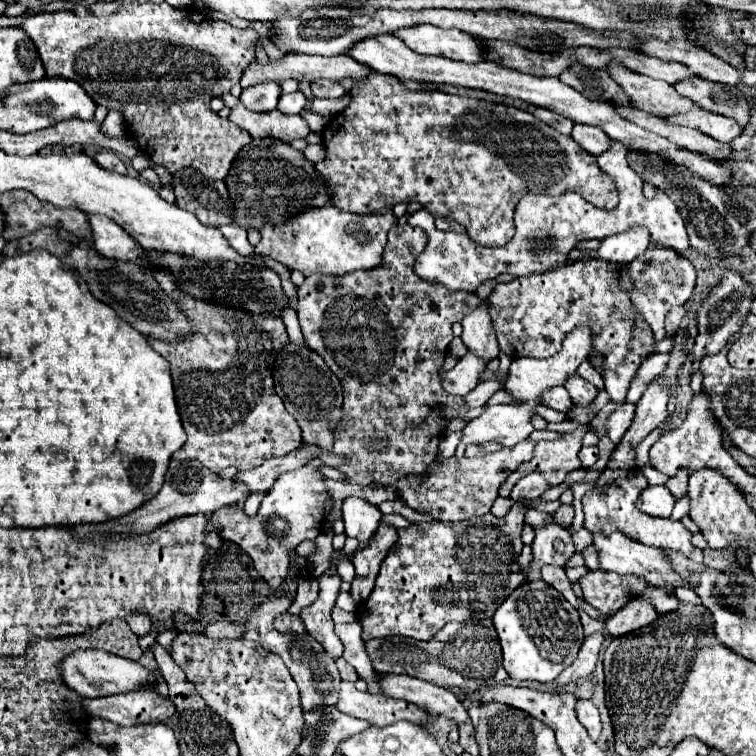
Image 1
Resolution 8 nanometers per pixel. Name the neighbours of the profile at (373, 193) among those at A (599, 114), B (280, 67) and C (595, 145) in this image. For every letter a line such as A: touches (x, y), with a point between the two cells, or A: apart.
A: touches (388, 74)
B: touches (364, 77)
C: touches (581, 147)

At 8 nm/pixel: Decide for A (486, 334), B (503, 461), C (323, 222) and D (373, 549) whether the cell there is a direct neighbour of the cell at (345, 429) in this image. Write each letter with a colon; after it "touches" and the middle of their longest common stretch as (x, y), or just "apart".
A: touches (470, 310)
B: touches (416, 474)
C: touches (359, 269)
D: apart

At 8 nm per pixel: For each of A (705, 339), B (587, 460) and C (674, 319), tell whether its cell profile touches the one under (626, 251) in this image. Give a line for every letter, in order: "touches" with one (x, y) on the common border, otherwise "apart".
A: apart
B: apart
C: apart

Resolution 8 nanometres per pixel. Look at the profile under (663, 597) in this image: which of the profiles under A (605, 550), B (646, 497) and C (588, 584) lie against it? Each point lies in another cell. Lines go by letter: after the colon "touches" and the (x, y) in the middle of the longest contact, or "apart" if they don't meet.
A: touches (655, 586)
B: apart
C: touches (641, 591)

